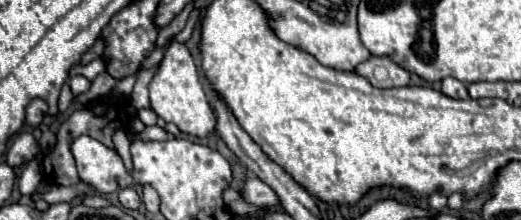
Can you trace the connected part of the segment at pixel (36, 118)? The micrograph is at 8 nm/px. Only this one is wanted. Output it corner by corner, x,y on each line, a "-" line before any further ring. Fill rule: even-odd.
40,98
32,100
26,108
26,124
28,126
38,126
42,122
42,118
46,116
46,112
48,112
48,104
44,100
40,100

